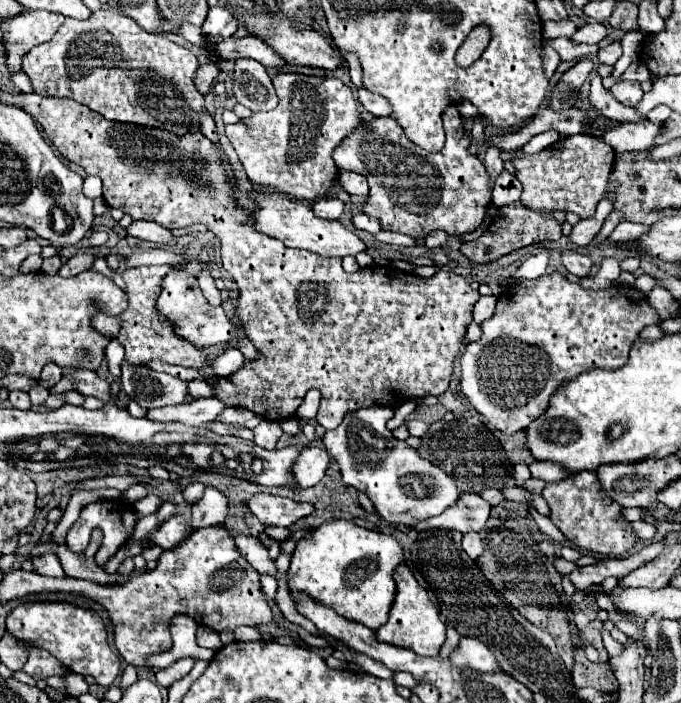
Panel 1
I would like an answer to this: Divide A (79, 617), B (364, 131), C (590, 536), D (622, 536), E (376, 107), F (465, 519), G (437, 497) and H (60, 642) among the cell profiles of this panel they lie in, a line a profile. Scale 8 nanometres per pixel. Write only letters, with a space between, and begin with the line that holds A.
A H
B
C D
E
F
G

